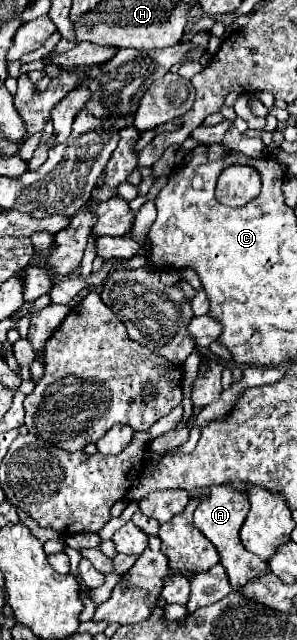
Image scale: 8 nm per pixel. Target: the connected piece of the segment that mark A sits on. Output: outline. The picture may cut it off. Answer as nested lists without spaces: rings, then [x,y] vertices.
[[[219,484],[219,486],[213,486],[207,496],[201,498],[201,502],[199,502],[199,506],[197,506],[195,514],[193,514],[195,528],[207,540],[211,540],[211,544],[217,548],[217,552],[221,556],[221,564],[227,570],[227,576],[229,576],[229,582],[231,582],[233,590],[239,590],[249,578],[263,576],[269,570],[269,566],[263,560],[259,560],[255,554],[247,552],[245,546],[239,540],[239,528],[245,522],[247,512],[249,512],[249,498],[247,498],[247,494],[235,490],[233,486]]]

